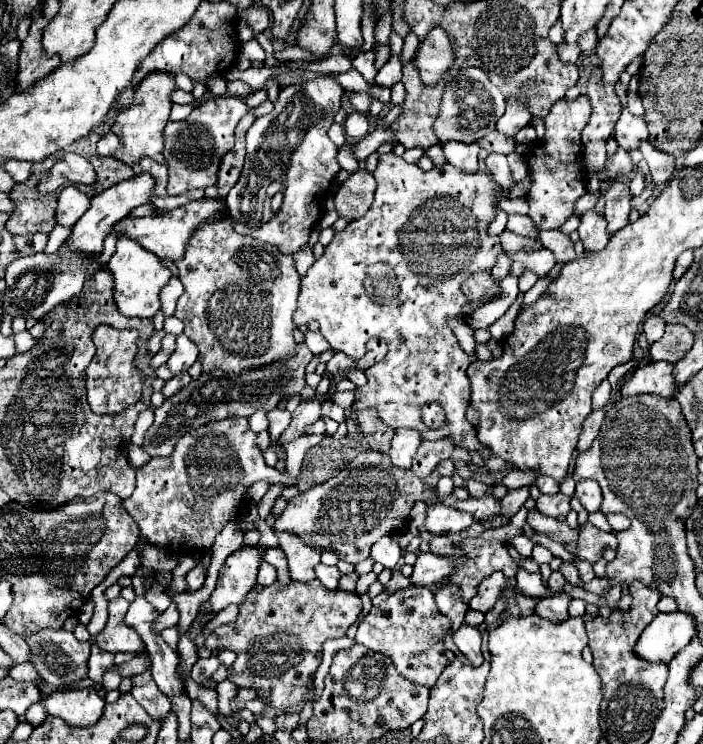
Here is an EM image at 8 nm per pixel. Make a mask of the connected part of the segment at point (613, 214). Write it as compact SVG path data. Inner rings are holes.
M613 180L607 194L605 194L605 220L609 226L609 232L613 234L615 230L623 228L629 220L631 212L631 192L629 186L621 180Z

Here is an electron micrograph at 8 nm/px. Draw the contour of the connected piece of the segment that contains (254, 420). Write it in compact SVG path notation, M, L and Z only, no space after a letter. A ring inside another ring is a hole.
M257 410L253 416L249 416L249 424L251 424L251 430L253 430L255 434L259 434L261 430L267 430L267 426L269 426L267 412L265 412L265 410Z

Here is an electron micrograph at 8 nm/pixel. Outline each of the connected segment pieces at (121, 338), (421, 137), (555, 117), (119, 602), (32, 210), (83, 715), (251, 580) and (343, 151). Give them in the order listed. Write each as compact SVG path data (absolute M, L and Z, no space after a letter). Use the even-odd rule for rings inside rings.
M97 326L93 332L93 342L95 342L95 356L87 368L87 402L97 414L119 414L127 406L135 404L141 398L141 388L147 380L147 376L137 368L137 340L139 340L139 330L135 328L113 328L113 326Z
M409 62L403 68L403 84L407 90L407 98L405 98L405 110L401 114L401 118L397 118L397 126L405 126L405 130L401 130L403 134L397 134L397 142L403 144L405 148L427 148L437 144L437 136L433 130L433 124L439 116L441 110L441 96L445 90L445 84L437 84L433 88L423 86L417 68L413 66L413 62Z
M589 96L577 100L559 100L553 104L545 122L545 140L529 146L527 166L533 170L533 182L527 194L529 216L541 230L559 228L571 214L575 200L585 194L585 166L581 158L581 130L585 128L591 114Z
M123 596L109 600L109 618L105 628L97 636L97 646L107 652L141 652L145 650L145 642L139 634L123 622L127 614L129 602Z
M21 182L13 186L9 198L15 204L11 218L5 224L11 234L49 234L53 230L57 196L41 194L33 182Z
M95 688L53 692L43 700L47 714L61 718L71 728L93 726L105 708L103 696Z
M241 546L223 564L217 580L217 588L211 594L211 612L227 608L229 604L241 604L245 594L255 586L257 570L263 562L267 548Z
M346 142L342 147L338 149L337 160L341 166L341 169L344 169L349 172L354 172L358 170L359 164L354 157L352 151L353 146Z

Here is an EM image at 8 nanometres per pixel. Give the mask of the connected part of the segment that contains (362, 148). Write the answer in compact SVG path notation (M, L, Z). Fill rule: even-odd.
M391 126L371 130L363 140L355 142L355 156L357 156L357 160L365 160L365 158L367 158L369 154L373 154L381 144L395 140L395 134L397 134L397 132L395 132Z

